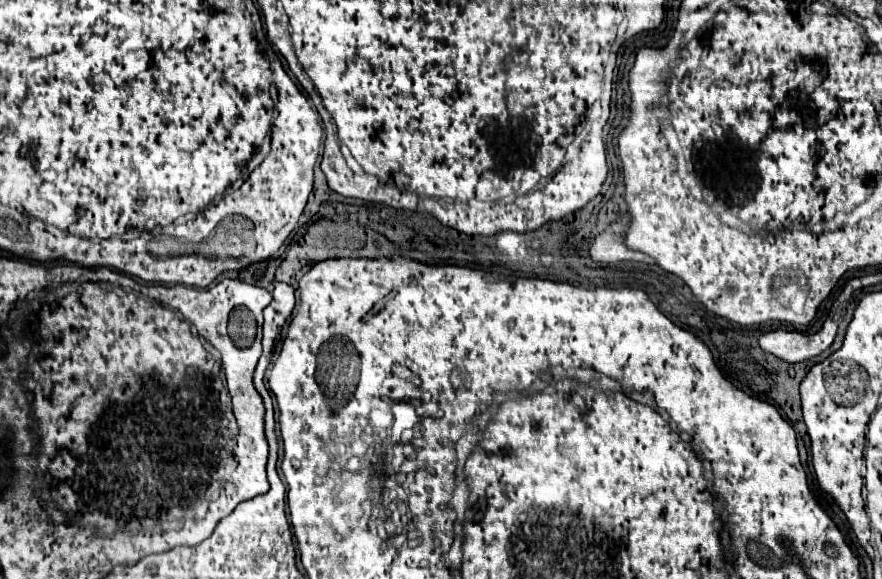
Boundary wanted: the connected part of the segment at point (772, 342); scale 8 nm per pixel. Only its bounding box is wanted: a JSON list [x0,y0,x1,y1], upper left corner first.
[758,319,838,363]

